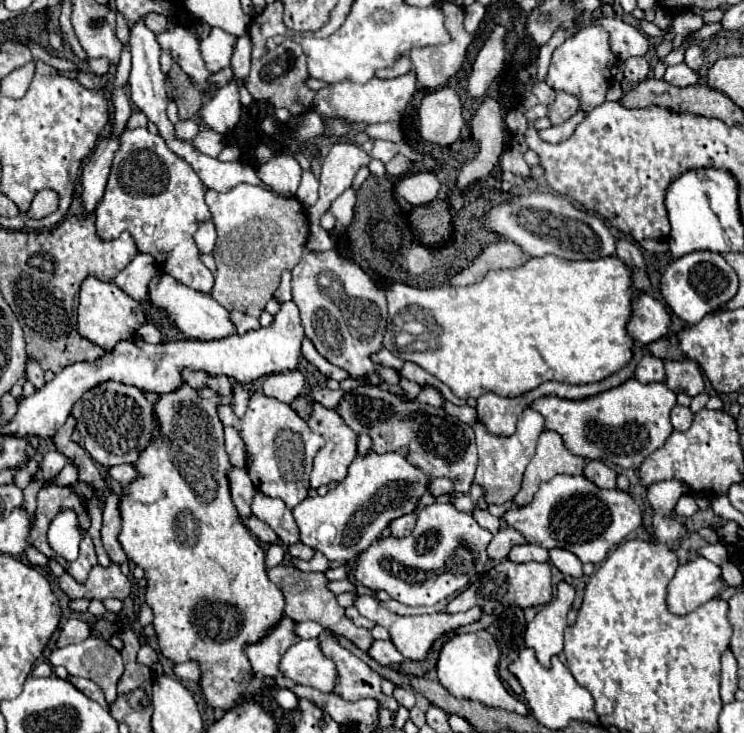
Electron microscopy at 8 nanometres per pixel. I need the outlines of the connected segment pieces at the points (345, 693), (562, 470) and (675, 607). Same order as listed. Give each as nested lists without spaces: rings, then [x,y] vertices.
[[[322,632],[318,636],[320,650],[328,656],[338,670],[338,680],[334,686],[334,694],[344,700],[360,700],[360,698],[376,698],[382,708],[396,710],[398,702],[394,698],[386,698],[380,692],[380,674],[374,672],[368,664],[364,664],[358,656],[346,650],[332,634]]]
[[[544,430],[538,438],[536,454],[524,472],[522,488],[514,498],[516,504],[528,504],[540,482],[546,482],[548,478],[552,478],[552,474],[580,474],[584,470],[584,464],[584,456],[572,454],[558,432]]]
[[[704,556],[682,564],[668,586],[668,608],[674,614],[688,614],[714,598],[724,586],[718,564]]]

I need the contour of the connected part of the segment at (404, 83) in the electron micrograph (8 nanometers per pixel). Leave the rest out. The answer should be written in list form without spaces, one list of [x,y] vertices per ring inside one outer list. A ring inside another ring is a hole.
[[[410,70],[408,74],[402,74],[398,78],[382,80],[382,78],[372,78],[366,84],[354,84],[354,82],[338,82],[338,84],[328,84],[326,88],[318,90],[314,110],[318,110],[324,118],[344,118],[354,124],[376,124],[376,122],[388,122],[388,120],[400,120],[404,108],[412,100],[416,92],[416,76]]]

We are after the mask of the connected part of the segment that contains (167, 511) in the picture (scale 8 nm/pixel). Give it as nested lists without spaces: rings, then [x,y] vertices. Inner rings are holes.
[[[184,384],[180,390],[172,392],[172,394],[164,394],[160,396],[160,400],[154,404],[154,410],[160,418],[162,430],[160,430],[160,438],[156,438],[156,442],[152,442],[152,446],[148,446],[148,450],[144,450],[144,454],[140,454],[136,468],[142,472],[142,478],[138,478],[136,482],[128,484],[124,488],[124,496],[120,498],[120,516],[122,516],[122,530],[120,530],[120,544],[124,548],[124,552],[128,554],[130,560],[134,560],[134,564],[142,566],[146,572],[146,580],[148,580],[148,588],[146,588],[146,604],[154,610],[154,630],[158,636],[158,644],[160,644],[160,652],[162,656],[166,656],[168,660],[182,664],[188,660],[196,660],[200,664],[200,698],[206,702],[208,708],[218,710],[218,712],[226,712],[232,706],[236,706],[236,702],[240,702],[240,698],[244,696],[244,692],[250,686],[250,680],[254,678],[254,670],[248,662],[248,656],[244,654],[244,646],[246,644],[256,644],[260,642],[264,636],[270,634],[272,628],[276,628],[280,624],[280,620],[284,618],[284,596],[282,592],[276,588],[276,584],[272,584],[266,576],[266,564],[264,564],[264,552],[262,548],[256,544],[254,538],[250,538],[252,534],[246,530],[246,526],[242,524],[240,514],[236,512],[236,506],[232,506],[232,498],[228,494],[228,454],[224,450],[224,430],[216,412],[218,404],[226,404],[230,402],[230,398],[222,398],[216,392],[212,392],[210,388],[204,388],[200,392],[192,390],[188,384]]]

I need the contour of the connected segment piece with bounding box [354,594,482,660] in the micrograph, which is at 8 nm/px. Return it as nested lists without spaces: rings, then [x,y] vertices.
[[[356,594],[354,606],[358,608],[358,612],[362,616],[366,616],[366,618],[374,620],[376,624],[384,626],[390,632],[390,638],[392,638],[394,646],[402,652],[404,658],[410,658],[410,660],[424,660],[436,638],[440,638],[444,632],[448,632],[452,628],[458,628],[458,626],[464,626],[464,624],[472,624],[472,622],[476,622],[482,616],[482,608],[480,606],[474,606],[468,612],[462,612],[462,614],[434,612],[434,614],[422,614],[422,616],[400,616],[400,614],[394,614],[394,612],[386,610],[372,594]]]

